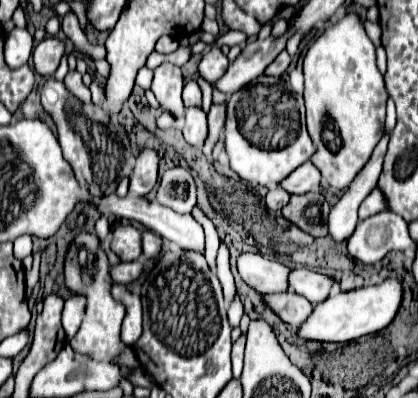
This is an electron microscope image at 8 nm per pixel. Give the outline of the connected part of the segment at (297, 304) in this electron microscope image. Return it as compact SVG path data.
M282 292L280 296L264 296L268 306L290 326L302 326L314 310L314 304L296 292Z

